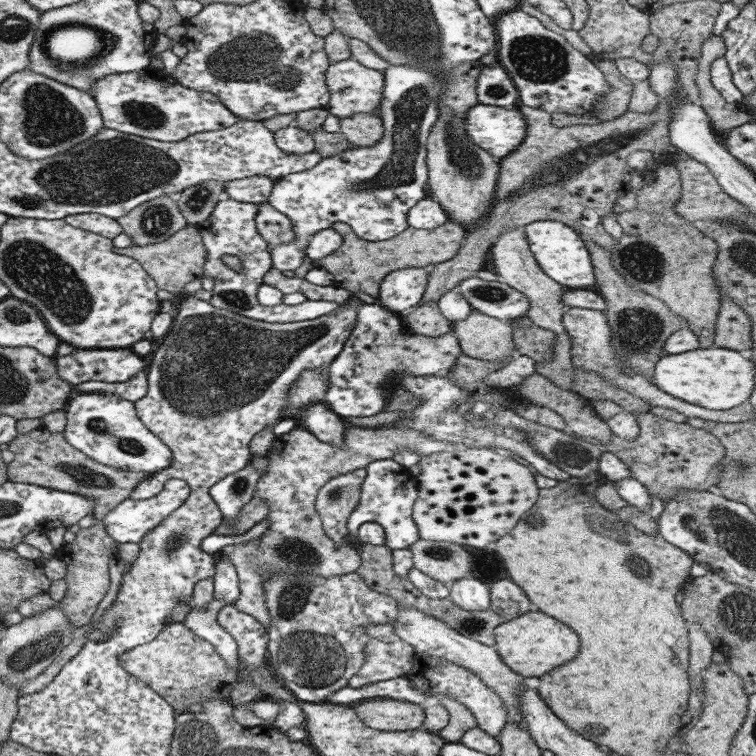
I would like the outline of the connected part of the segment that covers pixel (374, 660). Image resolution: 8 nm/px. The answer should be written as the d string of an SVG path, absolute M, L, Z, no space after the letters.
M371 638L365 648L366 660L360 670L350 677L348 686L360 688L391 678L404 677L413 669L415 648L402 639Z

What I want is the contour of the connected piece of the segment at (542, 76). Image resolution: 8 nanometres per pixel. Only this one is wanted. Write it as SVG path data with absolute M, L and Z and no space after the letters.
M519 8L496 14L496 57L497 62L506 69L519 92L519 104L538 108L551 115L555 112L564 114L583 114L594 112L595 102L603 98L611 89L605 74L595 66L591 59L574 48L560 34L545 28L536 17L526 14Z

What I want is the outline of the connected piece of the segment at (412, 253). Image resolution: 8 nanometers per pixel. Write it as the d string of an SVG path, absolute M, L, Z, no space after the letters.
M452 220L446 221L442 226L436 227L433 230L412 229L412 227L409 227L409 229L404 230L401 234L394 236L394 238L382 242L369 242L360 239L351 230L351 226L348 226L346 223L334 222L331 227L338 234L342 235L342 245L340 245L336 252L332 252L330 256L324 256L316 265L319 268L324 268L332 275L336 287L345 288L350 294L362 292L377 300L379 298L380 283L388 274L404 268L424 268L428 265L447 262L458 253L458 250L465 241L466 235L464 227L457 221Z

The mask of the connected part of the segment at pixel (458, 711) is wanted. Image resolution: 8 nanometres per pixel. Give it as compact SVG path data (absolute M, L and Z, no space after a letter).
M439 694L437 698L449 714L448 725L439 732L438 736L445 743L460 742L468 730L477 727L476 718L466 705L458 702L449 694Z

